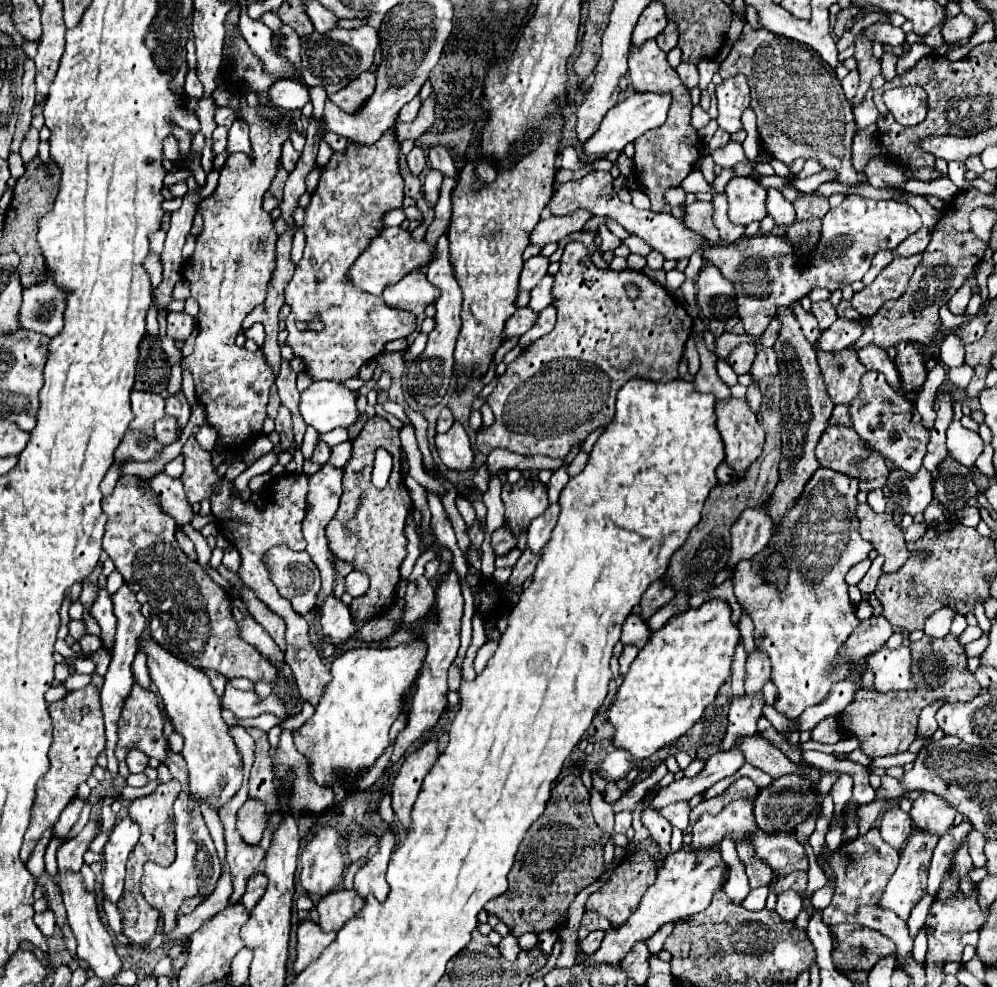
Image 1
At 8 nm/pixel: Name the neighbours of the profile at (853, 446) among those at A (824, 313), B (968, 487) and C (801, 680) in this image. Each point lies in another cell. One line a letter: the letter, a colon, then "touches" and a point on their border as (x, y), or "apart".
A: apart
B: apart
C: touches (842, 473)

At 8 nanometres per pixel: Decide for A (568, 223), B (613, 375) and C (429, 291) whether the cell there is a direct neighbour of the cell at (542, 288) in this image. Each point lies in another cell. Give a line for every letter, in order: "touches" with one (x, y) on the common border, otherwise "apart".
A: apart
B: touches (552, 290)
C: apart

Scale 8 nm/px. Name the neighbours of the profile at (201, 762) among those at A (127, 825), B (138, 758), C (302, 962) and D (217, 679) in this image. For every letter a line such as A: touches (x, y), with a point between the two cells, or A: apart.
A: apart
B: apart
C: apart
D: touches (211, 684)

